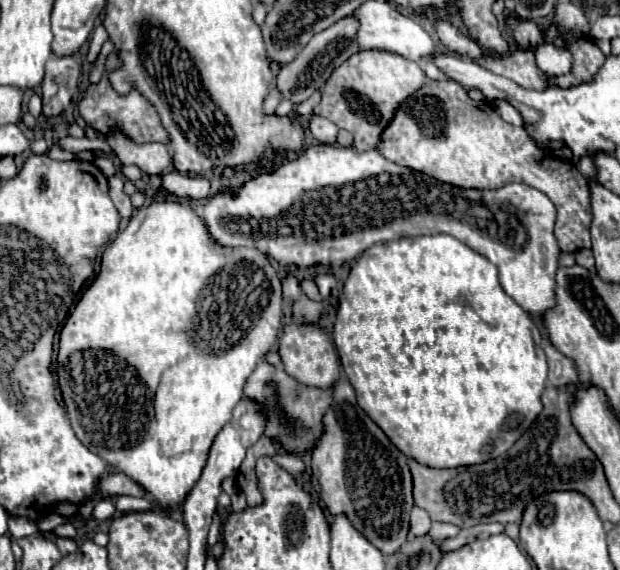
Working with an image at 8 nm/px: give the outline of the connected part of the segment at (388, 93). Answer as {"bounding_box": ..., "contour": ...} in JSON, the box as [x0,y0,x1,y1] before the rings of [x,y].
{"bounding_box":[313,50,427,150],"contour":[[[361,50],[343,62],[343,66],[333,70],[321,90],[321,102],[313,108],[313,114],[329,118],[339,128],[349,130],[355,138],[357,150],[369,150],[377,146],[379,134],[391,120],[395,106],[425,82],[427,78],[417,62],[387,50]]]}

